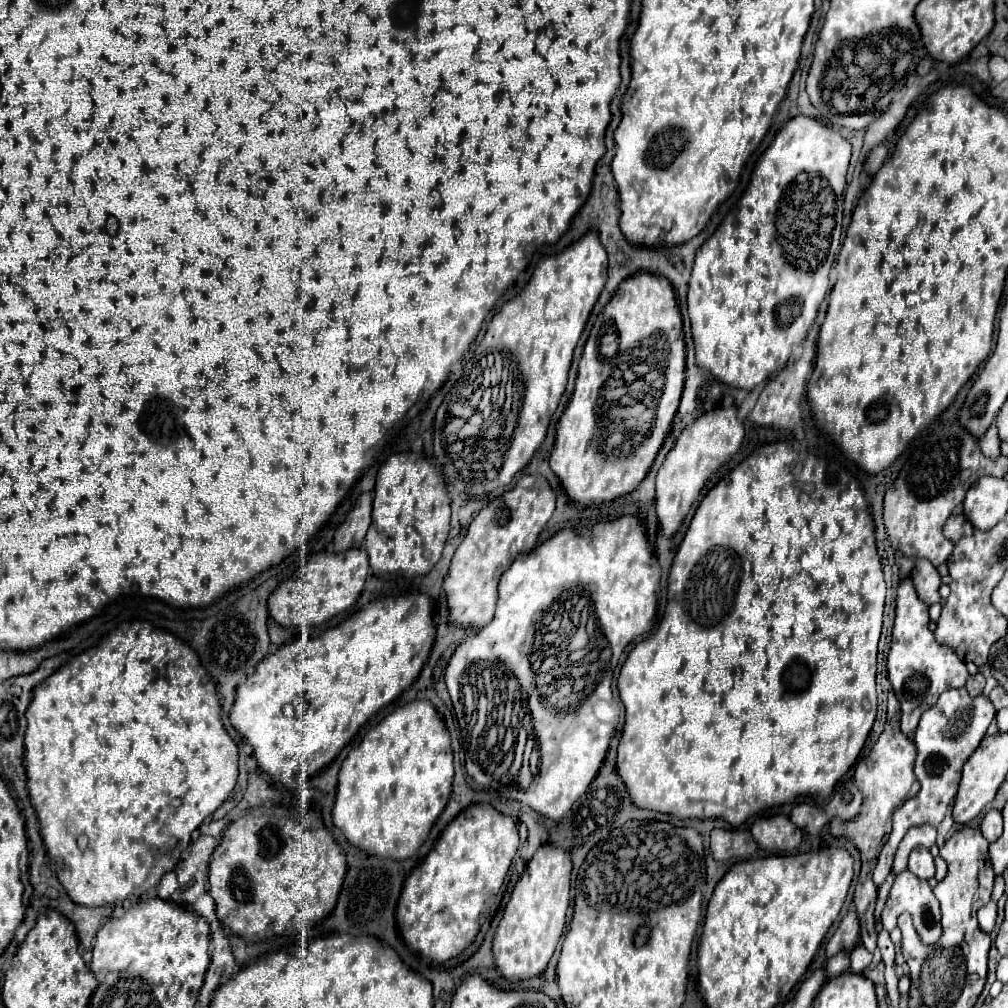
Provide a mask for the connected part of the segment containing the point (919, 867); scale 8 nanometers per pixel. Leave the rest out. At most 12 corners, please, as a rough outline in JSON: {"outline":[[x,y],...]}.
{"outline":[[925,846],[909,854],[907,870],[921,880],[935,876],[933,856]]}

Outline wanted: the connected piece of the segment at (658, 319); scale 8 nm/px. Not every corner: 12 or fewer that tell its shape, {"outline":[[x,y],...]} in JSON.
{"outline":[[639,272],[597,316],[549,464],[573,504],[639,486],[685,342]]}

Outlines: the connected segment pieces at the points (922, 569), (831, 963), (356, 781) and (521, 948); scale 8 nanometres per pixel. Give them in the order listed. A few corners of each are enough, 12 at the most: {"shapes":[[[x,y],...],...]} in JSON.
{"shapes":[[[917,560],[909,576],[925,604],[941,600],[941,576],[929,560]],[[837,954],[823,964],[827,978],[849,968],[849,954]],[[431,702],[365,734],[339,772],[333,824],[407,860],[451,794]],[[543,844],[493,938],[505,980],[547,968],[565,928],[571,858]]]}

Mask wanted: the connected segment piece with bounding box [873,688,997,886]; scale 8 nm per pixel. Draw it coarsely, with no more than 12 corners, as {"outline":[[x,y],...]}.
{"outline":[[943,692],[915,730],[921,790],[895,810],[873,882],[911,826],[939,826],[997,710]]}

